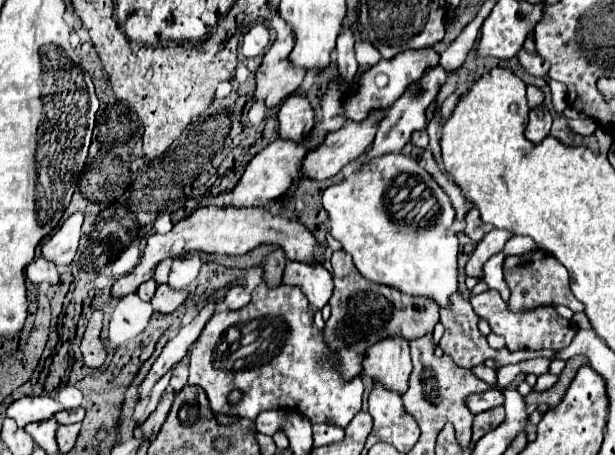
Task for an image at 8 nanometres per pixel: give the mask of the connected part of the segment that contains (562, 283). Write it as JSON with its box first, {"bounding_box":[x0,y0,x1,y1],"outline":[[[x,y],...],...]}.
{"bounding_box":[504,249,584,313],"outline":[[[534,249],[526,255],[520,255],[520,257],[506,257],[506,261],[504,261],[504,281],[510,289],[508,309],[512,313],[534,311],[536,307],[542,307],[542,305],[566,305],[576,313],[584,309],[584,305],[570,291],[568,271],[552,255],[544,253],[542,249]]]}

